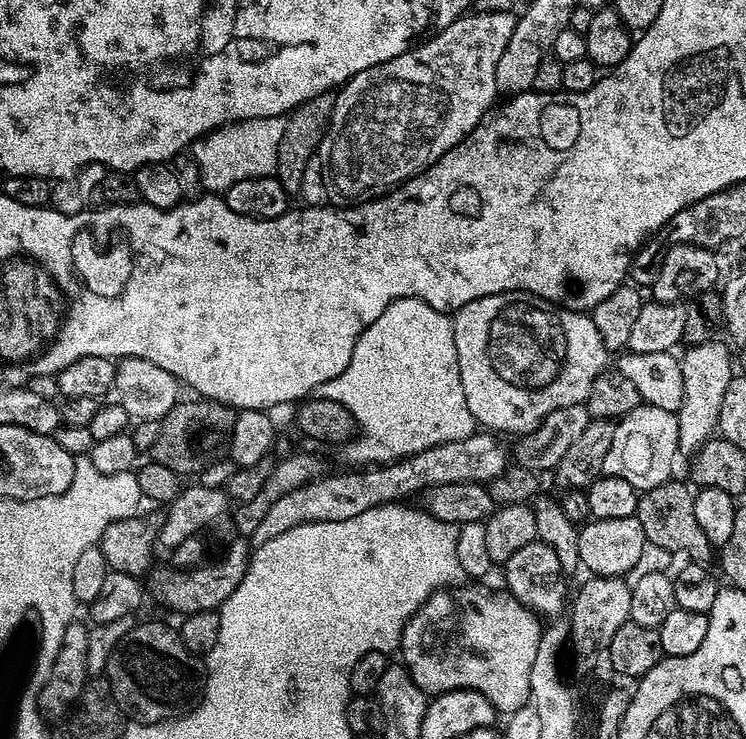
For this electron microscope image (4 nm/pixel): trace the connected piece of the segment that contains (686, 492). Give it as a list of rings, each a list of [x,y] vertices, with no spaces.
[[[673,478],[662,486],[654,486],[650,490],[640,492],[635,516],[639,522],[642,522],[647,543],[661,547],[671,554],[681,552],[682,555],[688,556],[684,558],[704,562],[711,552],[713,555],[714,546],[698,527],[698,518],[694,518],[694,492],[687,483],[684,485],[684,482],[683,479]]]

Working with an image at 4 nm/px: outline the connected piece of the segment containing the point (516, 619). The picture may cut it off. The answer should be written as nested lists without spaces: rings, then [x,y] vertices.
[[[470,582],[467,584],[452,586],[447,589],[440,589],[437,592],[433,592],[424,600],[424,603],[421,604],[419,609],[411,615],[401,632],[401,640],[399,642],[403,658],[401,658],[401,661],[403,667],[405,667],[410,674],[412,681],[423,690],[425,695],[440,695],[451,689],[472,688],[475,692],[481,693],[486,697],[491,704],[495,706],[497,713],[509,716],[528,702],[530,671],[531,667],[534,666],[534,657],[537,653],[538,642],[541,640],[543,629],[541,628],[541,625],[538,626],[538,623],[540,623],[539,617],[536,616],[535,613],[529,611],[528,608],[522,606],[521,603],[518,603],[513,596],[510,596],[505,591],[499,590],[500,592],[498,592],[492,588],[480,585],[483,584],[480,582]]]

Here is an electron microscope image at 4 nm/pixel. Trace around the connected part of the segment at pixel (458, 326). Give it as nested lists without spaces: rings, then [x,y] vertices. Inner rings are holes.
[[[499,292],[490,294],[486,298],[478,298],[474,302],[466,302],[466,306],[456,309],[452,316],[452,325],[454,326],[454,350],[458,354],[458,374],[462,378],[462,394],[466,394],[466,406],[481,429],[491,430],[496,434],[532,432],[543,422],[545,416],[554,410],[562,410],[562,406],[571,404],[584,404],[590,394],[591,384],[598,378],[600,372],[609,367],[610,353],[605,348],[602,338],[592,322],[591,315],[565,310],[529,292]]]

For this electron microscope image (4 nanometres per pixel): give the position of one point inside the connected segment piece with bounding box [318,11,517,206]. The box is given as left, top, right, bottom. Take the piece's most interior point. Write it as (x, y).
(392, 121)

